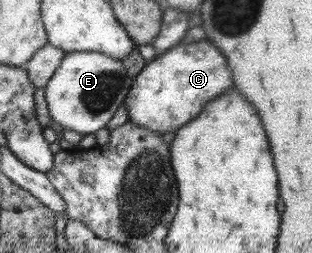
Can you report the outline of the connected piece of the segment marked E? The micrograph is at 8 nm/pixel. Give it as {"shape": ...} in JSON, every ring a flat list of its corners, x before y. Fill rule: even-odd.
{"shape":[[68,52,62,57,58,68,44,86,44,100,49,118,76,134,92,134,106,123,118,106,123,104,133,83,126,74,122,61,100,52]]}

